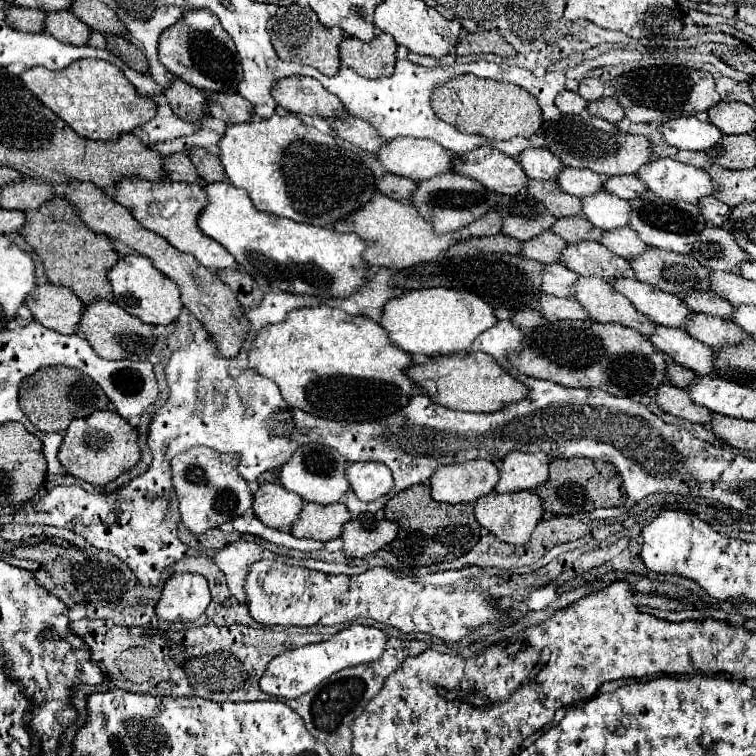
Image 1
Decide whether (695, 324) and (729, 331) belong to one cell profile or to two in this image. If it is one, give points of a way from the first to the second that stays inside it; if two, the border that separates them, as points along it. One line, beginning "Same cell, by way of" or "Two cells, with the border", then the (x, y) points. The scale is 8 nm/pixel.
Same cell, by way of (712, 324)

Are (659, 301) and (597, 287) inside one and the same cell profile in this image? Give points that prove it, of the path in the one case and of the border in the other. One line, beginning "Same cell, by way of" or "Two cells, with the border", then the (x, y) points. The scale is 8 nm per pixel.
Two cells, with the border (609, 281), (610, 285), (617, 292), (626, 296), (641, 314), (644, 314), (656, 325)

